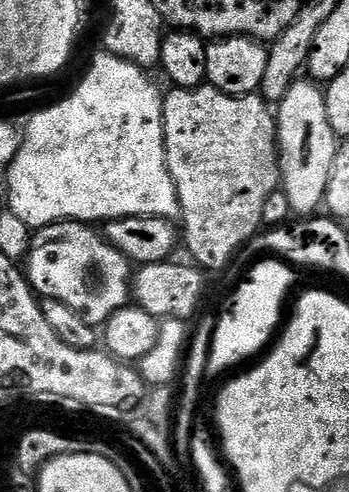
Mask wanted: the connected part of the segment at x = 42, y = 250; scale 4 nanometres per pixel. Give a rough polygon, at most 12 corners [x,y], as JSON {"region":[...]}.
{"region":[[82,221],[35,230],[33,293],[100,327],[134,269]]}

